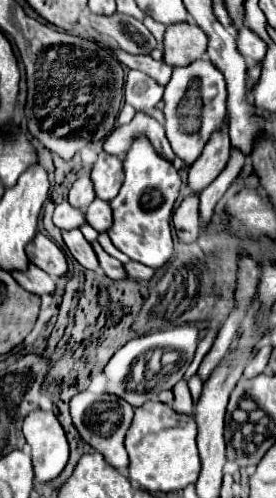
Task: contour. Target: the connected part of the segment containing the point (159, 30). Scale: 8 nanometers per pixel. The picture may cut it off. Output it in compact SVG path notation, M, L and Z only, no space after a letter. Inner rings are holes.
M146 17L142 23L144 23L144 25L150 29L150 33L156 37L156 41L158 41L158 43L162 43L166 27L164 27L164 25L160 25L160 23L156 23L156 21L154 21L154 19L150 19L150 17Z

